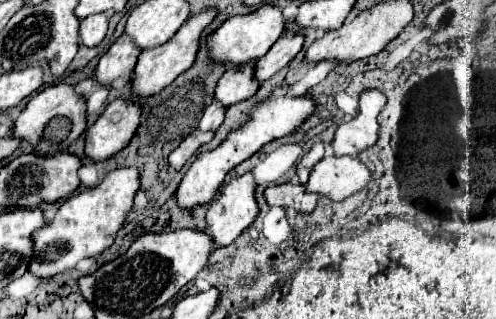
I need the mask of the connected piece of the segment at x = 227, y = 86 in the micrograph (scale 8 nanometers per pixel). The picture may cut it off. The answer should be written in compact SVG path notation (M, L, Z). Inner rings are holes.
M254 63L240 65L238 69L228 69L216 85L214 99L224 107L232 107L236 103L250 99L258 91L258 85L252 79L252 73L254 73Z

